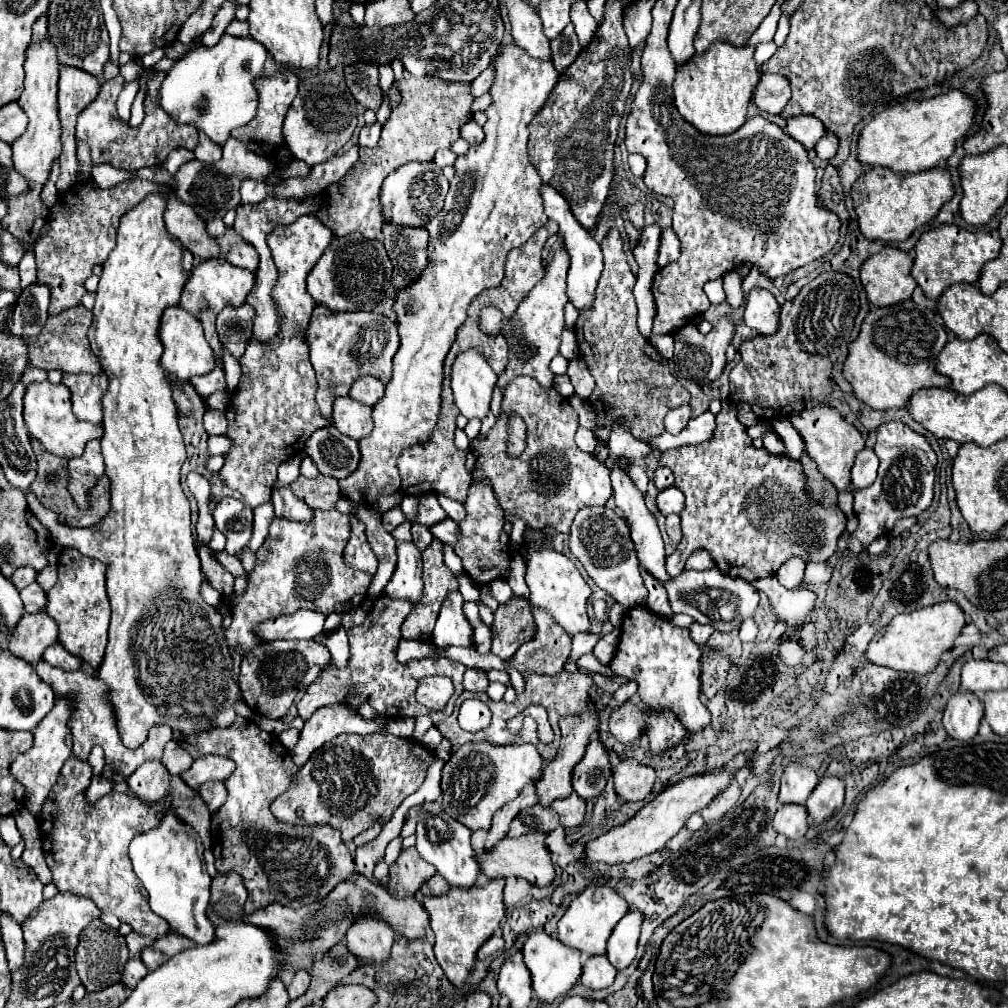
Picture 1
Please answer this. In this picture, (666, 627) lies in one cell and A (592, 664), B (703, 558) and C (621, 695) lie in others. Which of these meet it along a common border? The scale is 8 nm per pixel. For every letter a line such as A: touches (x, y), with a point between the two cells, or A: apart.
A: touches (612, 670)
B: apart
C: touches (634, 682)

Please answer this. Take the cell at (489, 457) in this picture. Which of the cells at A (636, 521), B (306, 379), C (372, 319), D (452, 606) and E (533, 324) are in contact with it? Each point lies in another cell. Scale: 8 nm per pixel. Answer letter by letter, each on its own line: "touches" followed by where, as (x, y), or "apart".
A: touches (610, 481)
B: apart
C: apart
D: apart
E: touches (532, 378)

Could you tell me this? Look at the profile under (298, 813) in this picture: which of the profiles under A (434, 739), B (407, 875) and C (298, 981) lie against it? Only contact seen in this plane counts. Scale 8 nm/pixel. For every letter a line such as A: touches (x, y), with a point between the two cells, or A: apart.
A: touches (425, 747)
B: apart
C: apart

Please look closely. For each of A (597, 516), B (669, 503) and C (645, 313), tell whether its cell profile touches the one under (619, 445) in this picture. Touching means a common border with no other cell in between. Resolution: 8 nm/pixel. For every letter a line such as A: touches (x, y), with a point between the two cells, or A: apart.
A: apart
B: apart
C: apart

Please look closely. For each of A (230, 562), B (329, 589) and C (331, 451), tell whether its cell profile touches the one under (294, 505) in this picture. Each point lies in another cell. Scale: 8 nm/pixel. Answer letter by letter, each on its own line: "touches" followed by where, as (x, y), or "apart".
A: apart
B: touches (297, 520)
C: apart

